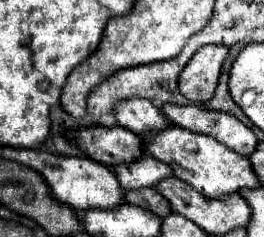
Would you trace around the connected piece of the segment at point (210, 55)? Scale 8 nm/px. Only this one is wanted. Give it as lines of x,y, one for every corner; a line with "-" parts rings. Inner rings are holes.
204,46
184,66
178,76
180,94
192,102
208,102
216,90
222,62
226,60
226,46

